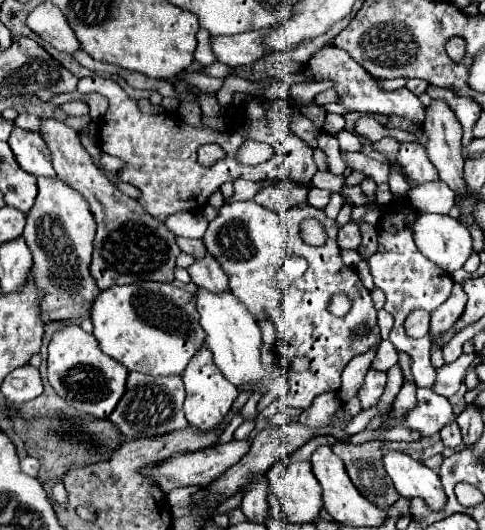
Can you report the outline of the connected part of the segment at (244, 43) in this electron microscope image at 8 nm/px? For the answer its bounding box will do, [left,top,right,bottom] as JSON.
[213,29,269,67]

